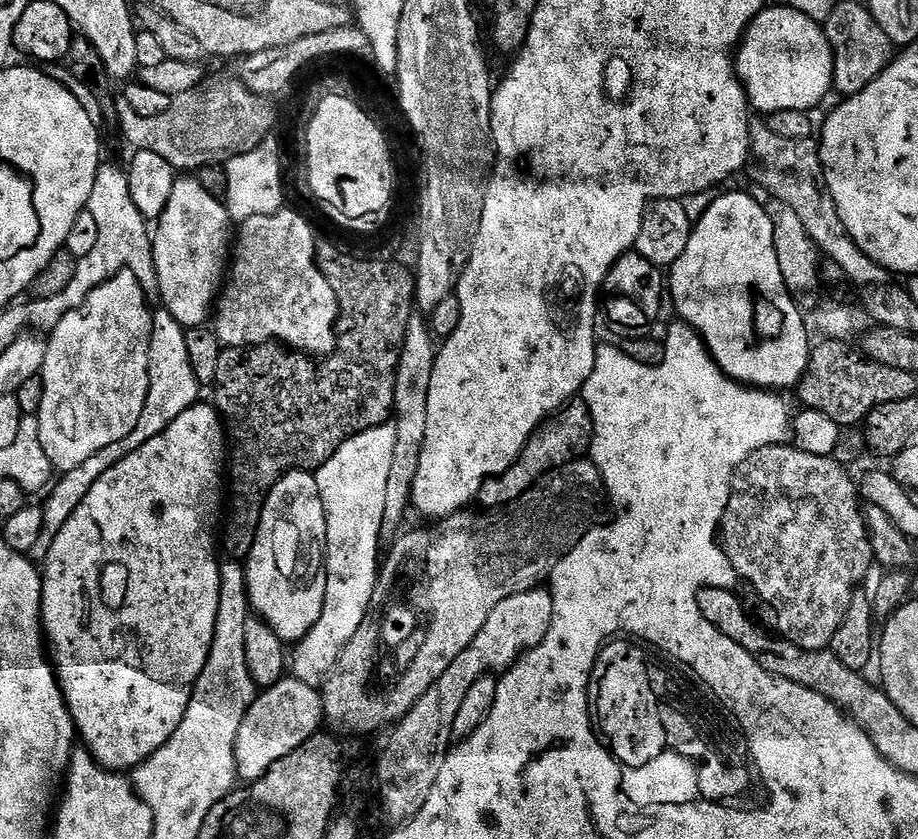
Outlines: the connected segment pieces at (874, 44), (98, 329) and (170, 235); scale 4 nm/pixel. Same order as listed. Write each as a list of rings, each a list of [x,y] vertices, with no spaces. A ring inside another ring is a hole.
[[[837,3],[822,27],[832,51],[832,88],[840,91],[841,97],[855,97],[866,85],[874,82],[893,59],[894,45],[863,3]]]
[[[127,270],[116,273],[116,276],[110,277],[108,281],[102,282],[94,291],[89,294],[82,306],[77,309],[70,310],[61,322],[58,323],[56,329],[50,333],[44,344],[45,358],[42,362],[41,370],[38,375],[40,385],[43,388],[43,396],[40,402],[40,410],[35,413],[37,420],[37,430],[39,432],[41,450],[48,456],[49,462],[57,473],[63,474],[74,470],[78,466],[82,466],[82,462],[86,462],[86,458],[90,458],[94,453],[106,446],[108,443],[117,442],[120,438],[130,434],[132,427],[139,418],[140,411],[143,408],[144,398],[147,394],[148,386],[145,381],[145,369],[142,367],[142,345],[147,341],[149,329],[152,326],[152,317],[150,315],[150,307],[144,300],[143,292],[140,289],[136,276]]]
[[[177,179],[173,183],[164,212],[151,233],[153,266],[163,307],[185,330],[199,329],[199,324],[207,320],[209,323],[222,284],[220,255],[230,248],[228,226],[225,205],[219,199],[216,201],[198,181]]]

